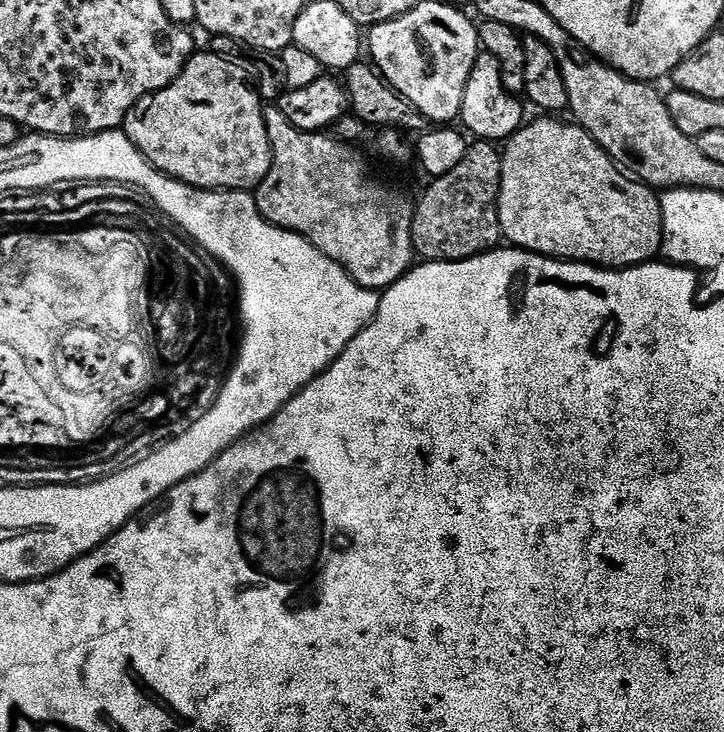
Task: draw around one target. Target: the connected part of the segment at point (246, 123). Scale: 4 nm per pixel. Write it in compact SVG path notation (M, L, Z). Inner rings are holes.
M211 50L197 51L174 82L150 96L144 96L129 110L122 131L159 172L191 188L255 190L272 165L272 143L266 130L264 109L260 93L250 83L248 75L234 66L234 62Z

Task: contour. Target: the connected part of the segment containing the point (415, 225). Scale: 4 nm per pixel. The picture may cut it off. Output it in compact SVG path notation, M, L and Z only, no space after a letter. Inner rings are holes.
M472 142L469 143L466 150L466 158L462 158L462 162L458 162L458 166L454 166L454 170L450 170L450 174L442 174L435 177L431 181L432 184L417 199L414 204L412 213L412 246L415 255L424 262L439 262L441 260L469 260L471 256L480 256L483 252L493 251L501 243L502 233L500 230L500 211L498 210L498 202L500 201L500 179L502 178L502 152L495 143L492 142Z

